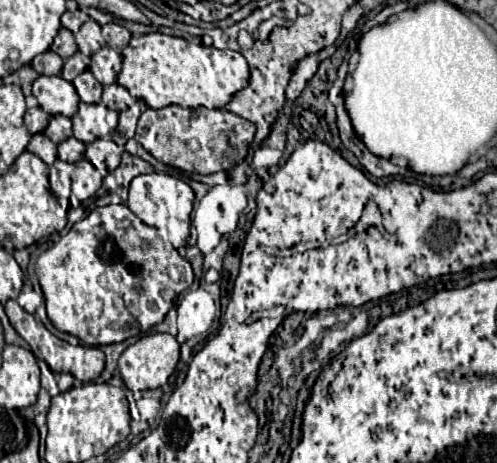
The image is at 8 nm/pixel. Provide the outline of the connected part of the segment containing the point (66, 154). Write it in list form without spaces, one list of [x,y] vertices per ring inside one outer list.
[[[67,138],[65,142],[59,144],[59,160],[77,162],[83,158],[85,158],[85,144],[79,142],[77,138]]]

